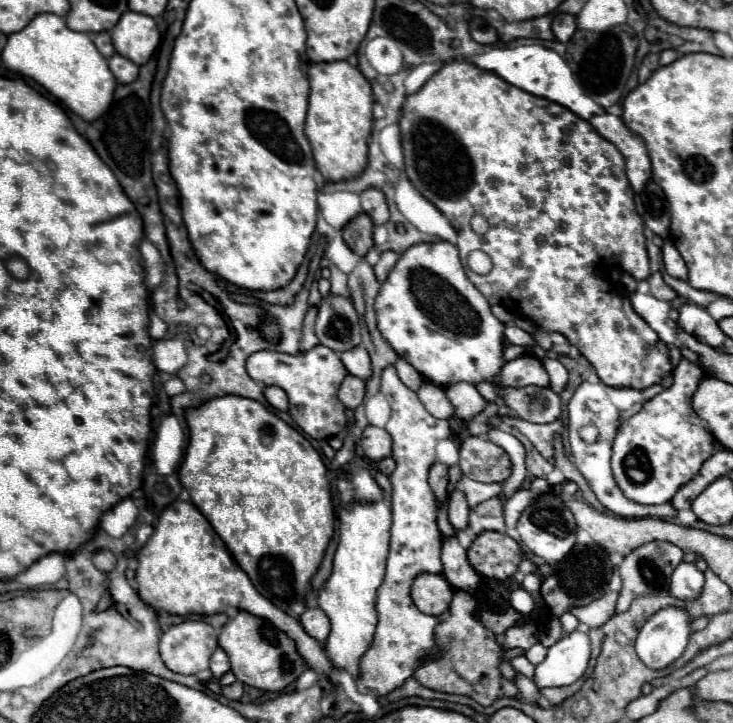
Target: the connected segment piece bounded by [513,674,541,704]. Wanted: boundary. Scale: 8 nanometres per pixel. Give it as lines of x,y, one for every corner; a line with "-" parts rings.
517,674
515,676
515,686
519,688
519,692
529,700
529,702
539,702
539,698
541,698
541,694
539,694
539,688
535,686
535,682
533,680
529,680
527,676
523,676
523,674

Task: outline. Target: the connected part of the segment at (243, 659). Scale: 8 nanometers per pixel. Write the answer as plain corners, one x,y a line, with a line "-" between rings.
239,612
221,628
219,646
227,652
231,660
231,670
237,680
261,690
281,692
307,668
307,662
303,662
295,642
283,630
273,626
265,618
257,618
249,612

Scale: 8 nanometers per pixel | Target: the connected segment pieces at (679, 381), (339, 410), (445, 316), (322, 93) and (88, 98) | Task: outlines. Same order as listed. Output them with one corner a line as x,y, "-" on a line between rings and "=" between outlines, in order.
681,358
673,370
673,386
645,402
635,416
621,424
613,444
611,468
619,488
629,500
639,504
669,502
715,452
711,432
691,406
691,398
701,378
703,370
687,358
=
317,344
315,348
301,354
283,354
261,350
247,358
247,372
253,380
261,380
267,386
279,386
289,396
289,414
295,424
309,434
311,438
323,440
337,436
347,426
345,406
337,398
337,390
347,376
347,368
343,366
339,352
=
421,242
407,248
375,298
377,326
399,358
437,386
457,382
497,382
505,364
503,322
499,322
485,296
469,282
451,242
=
347,60
317,62
309,66
309,112
305,136
309,138
313,158
325,180
345,180
363,172
367,164
367,138
373,124
371,84
=
39,14
23,30
9,36
1,54
3,64
21,76
29,76
61,100
83,120
93,122
111,104
117,80
109,70
107,58
99,54
87,32
69,30
63,16

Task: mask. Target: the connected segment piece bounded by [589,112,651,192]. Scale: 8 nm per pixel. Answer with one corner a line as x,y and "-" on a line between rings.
609,112
593,114
589,118
589,122
595,126
595,130
603,138
611,140
619,148
619,152
625,156
627,178
629,178
633,190
641,192
643,186
651,180
651,162
649,162
649,154
647,154
643,138
633,134
625,126
621,116
615,116

